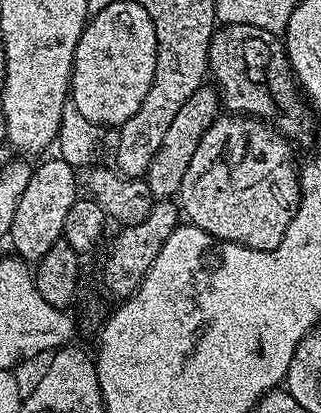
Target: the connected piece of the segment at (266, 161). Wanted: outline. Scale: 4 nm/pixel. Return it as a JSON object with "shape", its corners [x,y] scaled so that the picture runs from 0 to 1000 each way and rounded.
{"shape":[[[782,281],[676,286],[629,329],[629,349],[617,349],[567,433],[555,496],[570,525],[695,586],[726,586],[782,605],[863,605],[935,499],[935,414],[928,392],[910,385],[907,358],[900,337],[813,288]]]}

